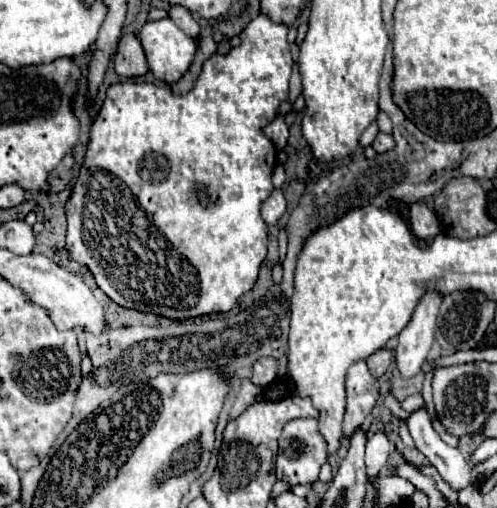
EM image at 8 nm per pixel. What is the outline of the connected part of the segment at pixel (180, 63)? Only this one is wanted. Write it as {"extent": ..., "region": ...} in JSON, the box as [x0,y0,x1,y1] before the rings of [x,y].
{"extent":[139,17,197,83],"region":[[[169,17],[145,23],[139,31],[139,41],[147,55],[149,69],[165,83],[179,81],[197,51],[195,39],[187,37]]]}

